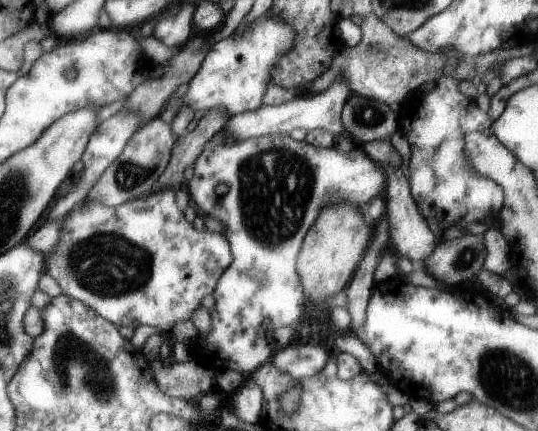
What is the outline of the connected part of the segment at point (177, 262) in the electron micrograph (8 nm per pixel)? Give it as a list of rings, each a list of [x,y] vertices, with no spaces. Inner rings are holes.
[[[163,189],[157,192],[150,192],[148,195],[144,195],[138,198],[132,198],[122,205],[112,207],[100,205],[96,200],[86,201],[86,203],[80,203],[78,207],[74,207],[64,224],[64,228],[61,233],[60,241],[54,253],[51,253],[46,259],[47,273],[49,273],[63,289],[64,294],[70,296],[72,299],[80,300],[82,303],[93,307],[100,315],[105,316],[107,320],[117,324],[117,326],[132,327],[136,329],[140,323],[142,325],[152,325],[152,327],[158,327],[161,334],[165,331],[172,331],[177,321],[186,321],[190,319],[194,309],[200,307],[202,299],[206,295],[210,295],[216,287],[216,281],[220,279],[222,275],[222,269],[228,267],[228,241],[224,234],[219,232],[196,231],[188,221],[186,217],[180,213],[178,205],[176,205],[176,197],[174,197],[174,190]]]

